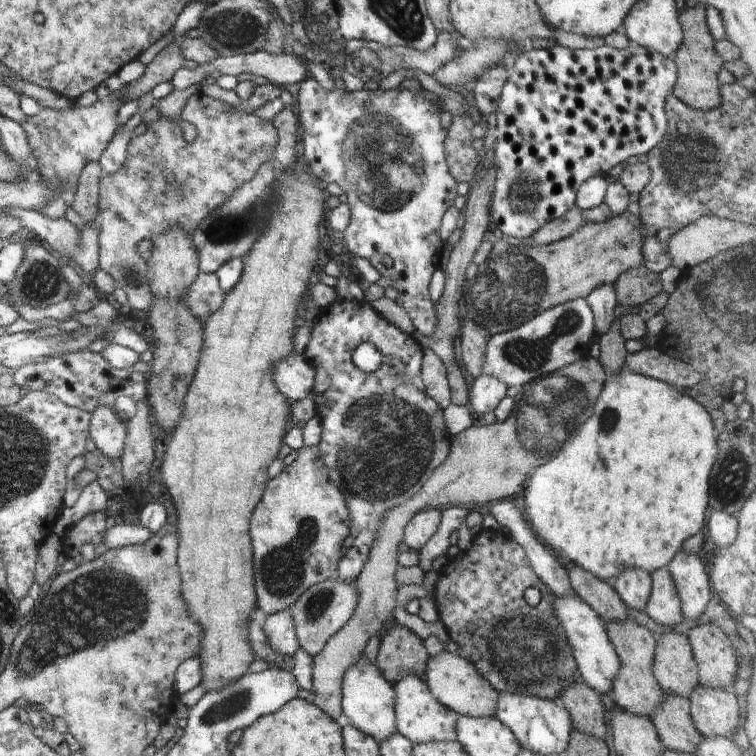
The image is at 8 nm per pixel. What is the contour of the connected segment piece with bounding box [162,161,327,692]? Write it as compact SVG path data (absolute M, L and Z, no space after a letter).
M297 162L292 166L292 172L286 172L284 178L278 180L276 188L274 188L274 206L270 208L270 218L268 218L268 228L262 232L262 236L256 240L254 246L250 248L250 252L246 254L243 260L242 276L238 280L238 284L234 284L234 288L230 288L225 293L225 299L222 306L213 312L213 315L206 320L203 329L203 345L199 356L199 363L196 367L195 375L193 376L190 388L185 396L184 412L180 417L180 424L172 430L168 438L168 448L166 448L166 458L164 458L164 464L162 464L162 476L164 476L164 491L170 494L176 508L178 508L178 568L181 572L182 584L182 596L186 598L186 606L188 612L192 616L192 620L196 620L200 626L202 626L202 636L200 636L200 650L198 650L198 660L200 660L200 674L202 680L200 686L202 686L204 692L214 692L214 690L222 690L226 688L228 684L234 684L238 678L248 673L248 668L254 658L254 652L252 652L252 646L248 640L248 621L250 620L250 614L254 612L254 609L258 606L258 599L256 598L255 591L255 577L253 576L253 560L252 560L252 544L250 544L250 536L248 536L248 526L250 526L250 516L256 508L256 504L260 502L262 494L266 488L266 483L269 480L267 474L267 468L274 462L274 459L278 457L278 452L282 448L283 438L286 432L288 414L291 413L291 403L286 396L282 394L276 388L274 380L270 378L270 372L272 372L272 364L288 354L294 353L294 344L292 344L292 338L294 337L295 320L297 317L298 300L304 296L308 288L308 283L313 283L316 275L316 256L318 256L318 246L320 246L320 234L318 230L319 223L324 217L326 210L326 203L324 200L324 192L316 185L316 177L310 173L308 164L304 162Z

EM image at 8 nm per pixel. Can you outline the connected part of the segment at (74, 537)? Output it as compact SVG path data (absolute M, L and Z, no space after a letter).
M106 510L91 512L76 524L71 524L70 528L66 528L66 532L64 532L66 544L64 546L72 546L75 550L74 554L68 558L73 558L77 563L82 562L79 549L84 544L94 544L94 546L102 544L104 532L107 530L106 519Z

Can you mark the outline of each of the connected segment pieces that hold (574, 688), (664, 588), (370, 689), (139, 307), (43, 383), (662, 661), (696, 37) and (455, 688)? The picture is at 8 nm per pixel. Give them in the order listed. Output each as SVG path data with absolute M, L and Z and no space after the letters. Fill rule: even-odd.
M576 680L570 688L560 692L558 702L568 710L573 729L594 738L605 739L609 728L600 694L583 680Z
M667 567L651 572L652 590L644 612L658 624L676 626L684 621L676 584Z
M365 655L360 656L360 660L346 670L344 680L342 680L341 701L341 712L346 714L350 724L362 734L374 738L378 744L388 740L392 734L398 733L393 684L382 676L375 663L370 662Z
M201 91L192 94L188 98L180 118L181 119L178 121L172 121L166 116L160 114L160 116L158 116L158 120L148 125L147 130L143 134L134 135L130 139L127 146L126 162L122 164L122 168L120 168L118 172L110 174L110 176L102 175L99 180L99 199L96 218L97 225L100 230L99 266L102 270L104 270L104 272L106 272L106 274L110 274L110 276L112 276L112 280L114 280L116 287L124 290L128 298L129 310L132 313L139 311L140 314L144 315L146 310L154 304L154 294L152 294L152 290L150 290L147 281L147 261L144 259L142 254L136 250L136 246L138 246L142 240L151 240L156 238L156 236L160 236L162 232L166 232L168 228L174 228L174 224L178 224L180 228L184 228L184 232L188 232L188 234L193 235L196 230L198 230L198 226L202 224L202 220L206 220L206 216L210 216L212 212L216 211L217 208L220 208L222 206L222 202L226 202L226 200L228 200L228 198L236 192L236 188L240 188L242 184L250 182L262 164L268 162L268 160L272 160L276 145L278 144L278 132L276 130L276 126L274 126L271 121L263 120L253 113L246 113L244 110L240 110L237 107L230 105L230 103L226 103L226 101L222 101L218 98L213 99ZM183 121L187 121L192 124L192 126L194 126L197 130L196 138L194 138L194 140L190 143L188 143L183 136L183 130L181 127L181 123Z
M87 349L76 350L74 352L64 352L64 354L56 354L50 356L46 360L34 362L34 364L26 364L22 368L14 371L13 379L20 388L29 391L43 390L49 392L62 400L64 404L82 409L84 412L90 413L96 410L100 404L102 406L114 407L118 396L126 395L137 403L147 394L140 392L140 387L132 384L144 385L144 378L147 375L132 372L132 370L114 370L109 362L104 360L104 356L100 353L93 353Z
M674 630L657 639L654 676L666 693L689 698L699 685L698 664L688 638Z
M704 4L688 8L679 14L678 22L682 26L684 38L675 52L675 64L678 70L676 84L672 93L678 100L694 110L712 110L722 104L718 73L723 68L724 61L718 56L714 48L715 40L710 34L706 22L706 8Z
M446 651L438 656L429 658L426 663L426 672L422 675L427 688L432 696L450 710L459 715L471 716L472 718L488 718L495 716L496 704L499 693L497 690L476 670L474 664L458 654Z

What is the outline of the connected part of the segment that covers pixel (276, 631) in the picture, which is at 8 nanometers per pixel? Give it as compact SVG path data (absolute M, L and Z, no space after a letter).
M292 607L286 608L282 612L269 614L262 627L264 634L266 634L266 640L274 648L274 652L280 652L280 654L288 656L289 659L300 648L290 610Z

